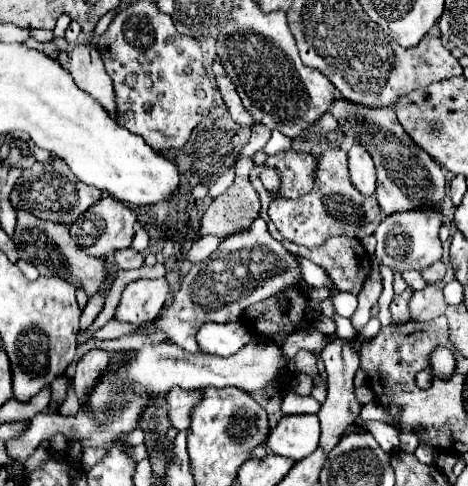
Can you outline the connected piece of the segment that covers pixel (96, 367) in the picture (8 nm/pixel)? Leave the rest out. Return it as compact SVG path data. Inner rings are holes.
M90 349L78 363L76 363L76 373L72 377L76 395L84 397L88 393L88 387L96 383L96 377L106 369L106 351L104 349Z

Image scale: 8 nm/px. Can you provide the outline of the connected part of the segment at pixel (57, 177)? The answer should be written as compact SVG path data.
M52 157L46 163L36 161L30 169L24 169L20 179L16 181L16 187L10 193L10 201L12 201L14 209L26 209L26 211L32 211L40 219L50 219L56 223L70 225L92 203L96 203L96 199L100 199L100 195L102 195L102 191L98 191L96 187L88 187L86 183L80 183L62 159Z

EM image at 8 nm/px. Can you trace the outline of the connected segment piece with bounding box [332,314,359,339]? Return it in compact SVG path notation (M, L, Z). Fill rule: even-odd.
M334 314L332 317L336 325L336 335L341 339L351 339L352 337L358 337L359 333L352 327L349 322L345 322L345 318Z

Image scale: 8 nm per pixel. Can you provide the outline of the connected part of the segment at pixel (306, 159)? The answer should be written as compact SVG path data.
M282 151L266 159L266 167L276 167L282 177L280 195L284 197L302 197L310 193L314 175L316 175L316 159L310 153L300 151Z

